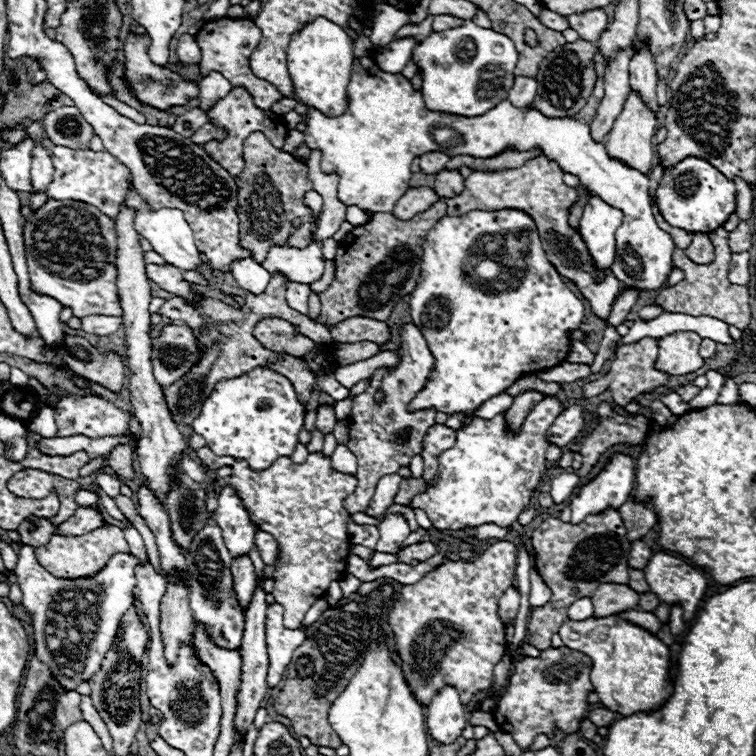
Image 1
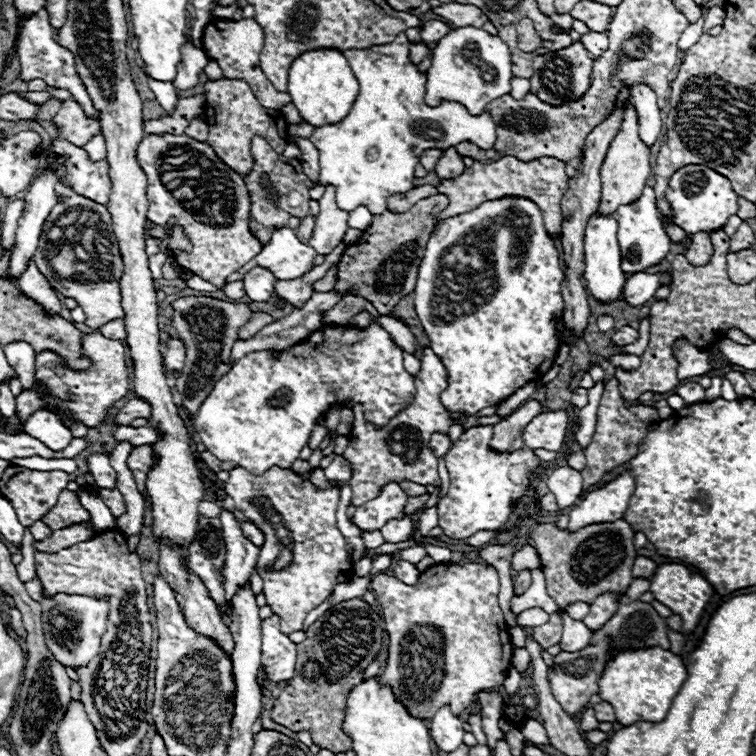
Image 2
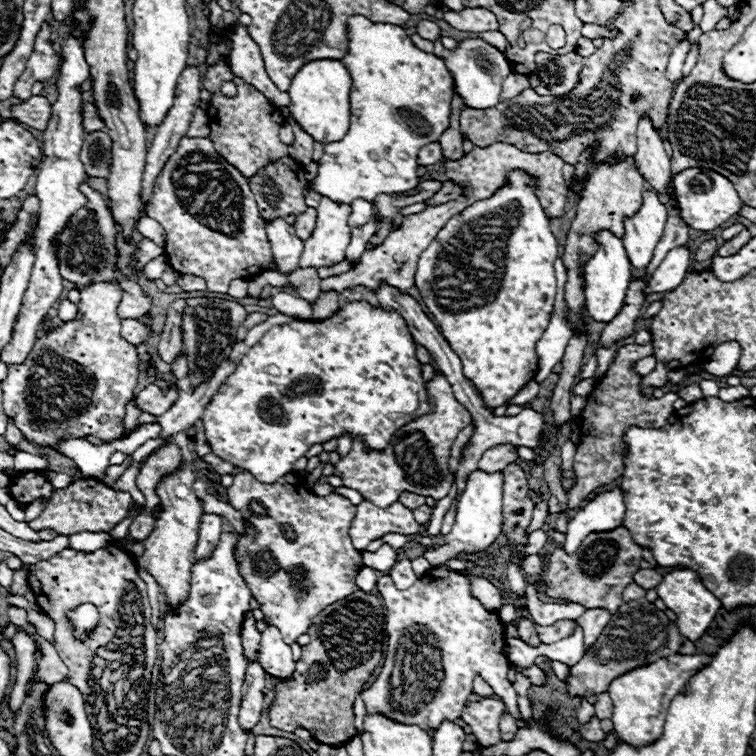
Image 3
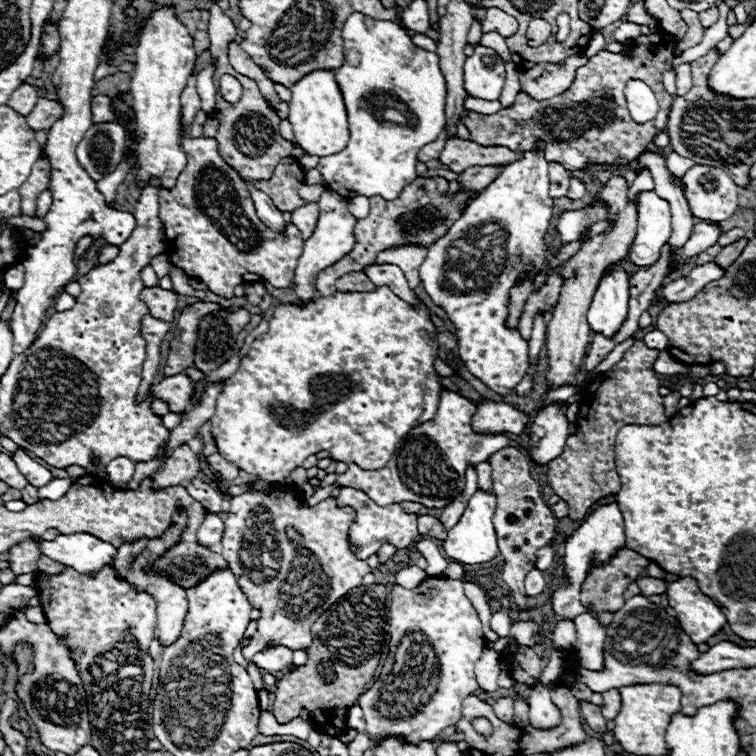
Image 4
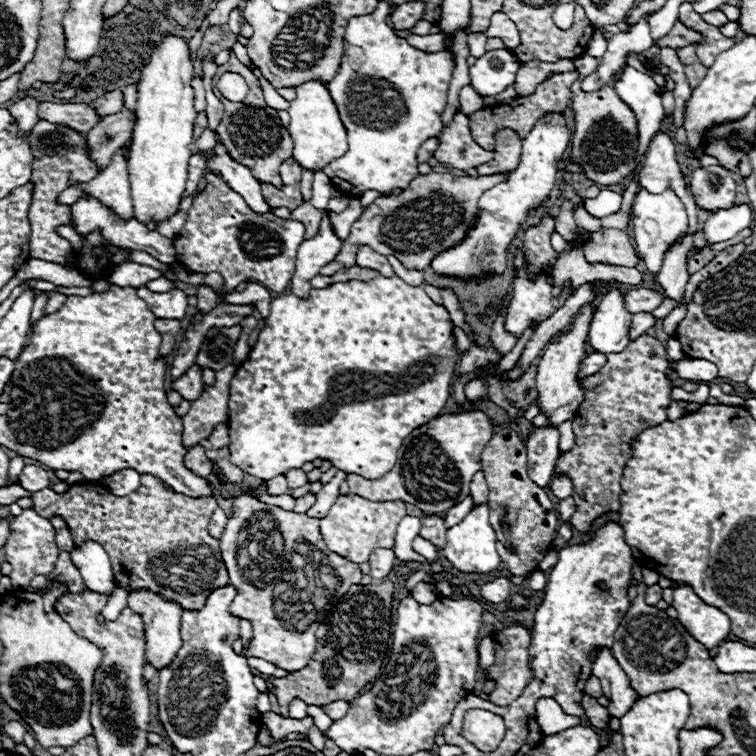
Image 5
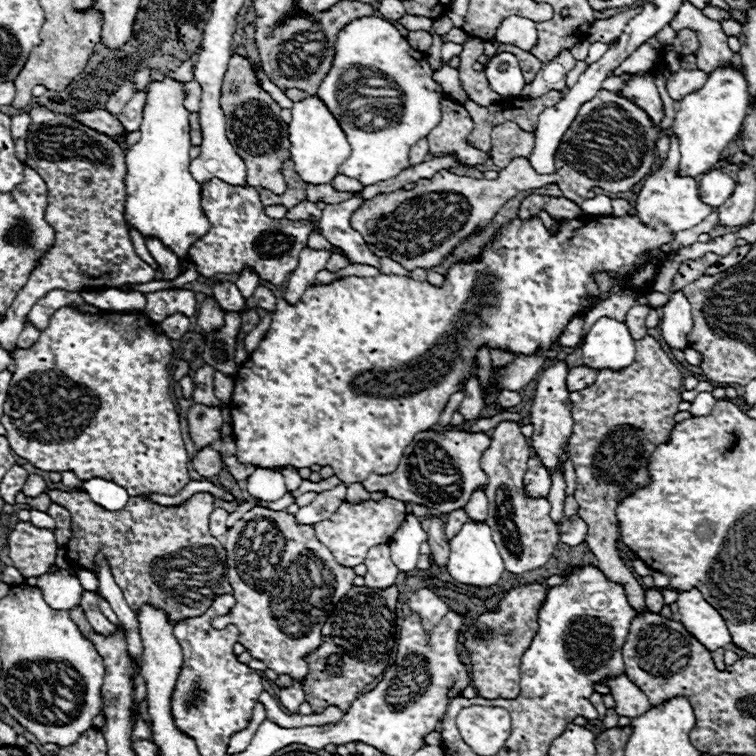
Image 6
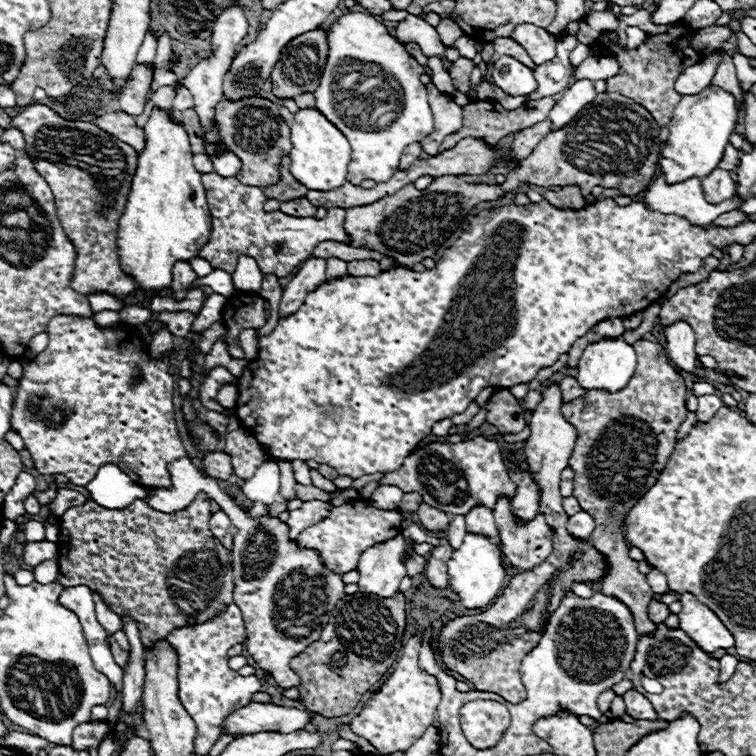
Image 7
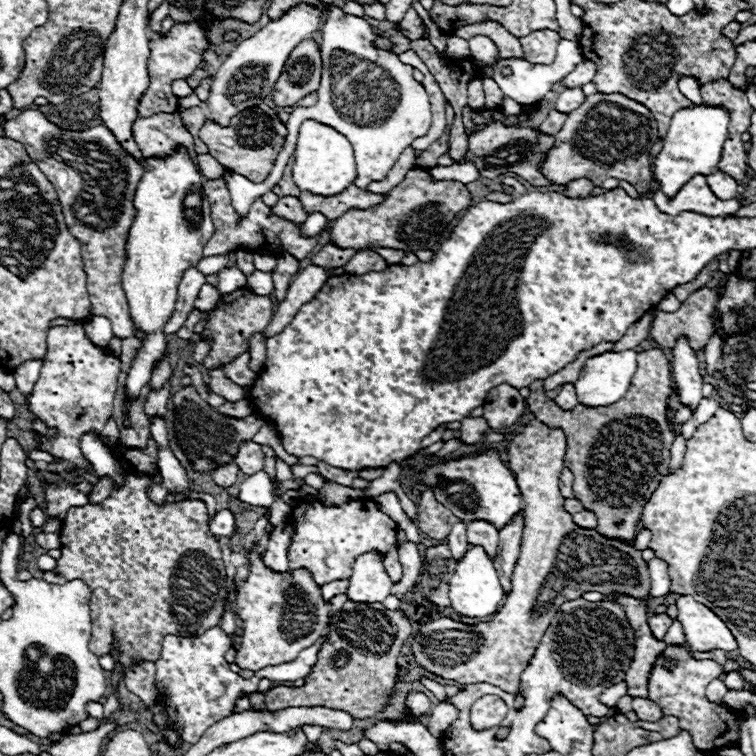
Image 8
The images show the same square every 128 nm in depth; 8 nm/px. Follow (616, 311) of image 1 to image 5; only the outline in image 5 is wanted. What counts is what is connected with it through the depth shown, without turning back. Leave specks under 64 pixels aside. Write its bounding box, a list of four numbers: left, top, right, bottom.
[704,204,752,242]

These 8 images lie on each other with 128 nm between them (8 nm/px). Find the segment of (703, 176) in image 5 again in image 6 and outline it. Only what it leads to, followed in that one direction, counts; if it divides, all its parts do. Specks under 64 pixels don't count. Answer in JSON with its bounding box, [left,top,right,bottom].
[700,170,736,208]

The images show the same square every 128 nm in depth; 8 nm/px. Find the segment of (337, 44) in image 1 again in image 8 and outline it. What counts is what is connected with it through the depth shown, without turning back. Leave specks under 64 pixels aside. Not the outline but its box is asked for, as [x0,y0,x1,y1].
[292,120,356,196]

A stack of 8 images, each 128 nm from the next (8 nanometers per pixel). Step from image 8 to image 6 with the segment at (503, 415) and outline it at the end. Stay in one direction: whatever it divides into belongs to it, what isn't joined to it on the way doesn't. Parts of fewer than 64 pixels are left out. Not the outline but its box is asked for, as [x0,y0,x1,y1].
[482,422,560,574]

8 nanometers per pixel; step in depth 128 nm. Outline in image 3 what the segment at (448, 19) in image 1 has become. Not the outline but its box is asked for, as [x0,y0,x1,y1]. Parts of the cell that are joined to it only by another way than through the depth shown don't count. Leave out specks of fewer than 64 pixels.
[416,18,440,40]

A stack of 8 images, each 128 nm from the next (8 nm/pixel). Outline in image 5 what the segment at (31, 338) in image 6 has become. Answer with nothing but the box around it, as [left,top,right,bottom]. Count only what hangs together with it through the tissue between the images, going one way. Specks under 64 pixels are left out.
[30,292,48,324]

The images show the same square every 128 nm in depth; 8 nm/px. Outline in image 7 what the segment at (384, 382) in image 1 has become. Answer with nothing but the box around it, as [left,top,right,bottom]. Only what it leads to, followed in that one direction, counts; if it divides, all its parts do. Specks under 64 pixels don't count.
[380,436,518,516]

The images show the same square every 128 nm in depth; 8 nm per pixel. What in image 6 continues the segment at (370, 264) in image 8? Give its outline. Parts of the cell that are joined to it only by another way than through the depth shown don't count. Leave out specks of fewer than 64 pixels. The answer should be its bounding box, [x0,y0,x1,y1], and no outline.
[336,264,380,278]

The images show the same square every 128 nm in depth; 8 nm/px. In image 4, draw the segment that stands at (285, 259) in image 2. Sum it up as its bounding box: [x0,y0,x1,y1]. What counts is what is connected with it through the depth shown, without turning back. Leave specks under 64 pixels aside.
[244,180,284,232]

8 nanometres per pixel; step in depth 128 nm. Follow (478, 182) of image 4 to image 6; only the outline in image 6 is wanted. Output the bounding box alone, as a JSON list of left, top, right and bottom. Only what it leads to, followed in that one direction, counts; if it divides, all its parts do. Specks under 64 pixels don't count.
[492,122,534,168]

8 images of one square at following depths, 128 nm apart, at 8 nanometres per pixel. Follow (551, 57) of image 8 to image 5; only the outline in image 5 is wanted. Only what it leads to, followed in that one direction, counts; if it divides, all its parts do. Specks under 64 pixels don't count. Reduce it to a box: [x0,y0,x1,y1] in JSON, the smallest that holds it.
[486,12,520,48]

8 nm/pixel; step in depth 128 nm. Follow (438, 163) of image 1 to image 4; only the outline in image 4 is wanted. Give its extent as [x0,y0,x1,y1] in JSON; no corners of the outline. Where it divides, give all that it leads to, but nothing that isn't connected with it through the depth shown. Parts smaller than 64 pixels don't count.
[418,128,446,162]

